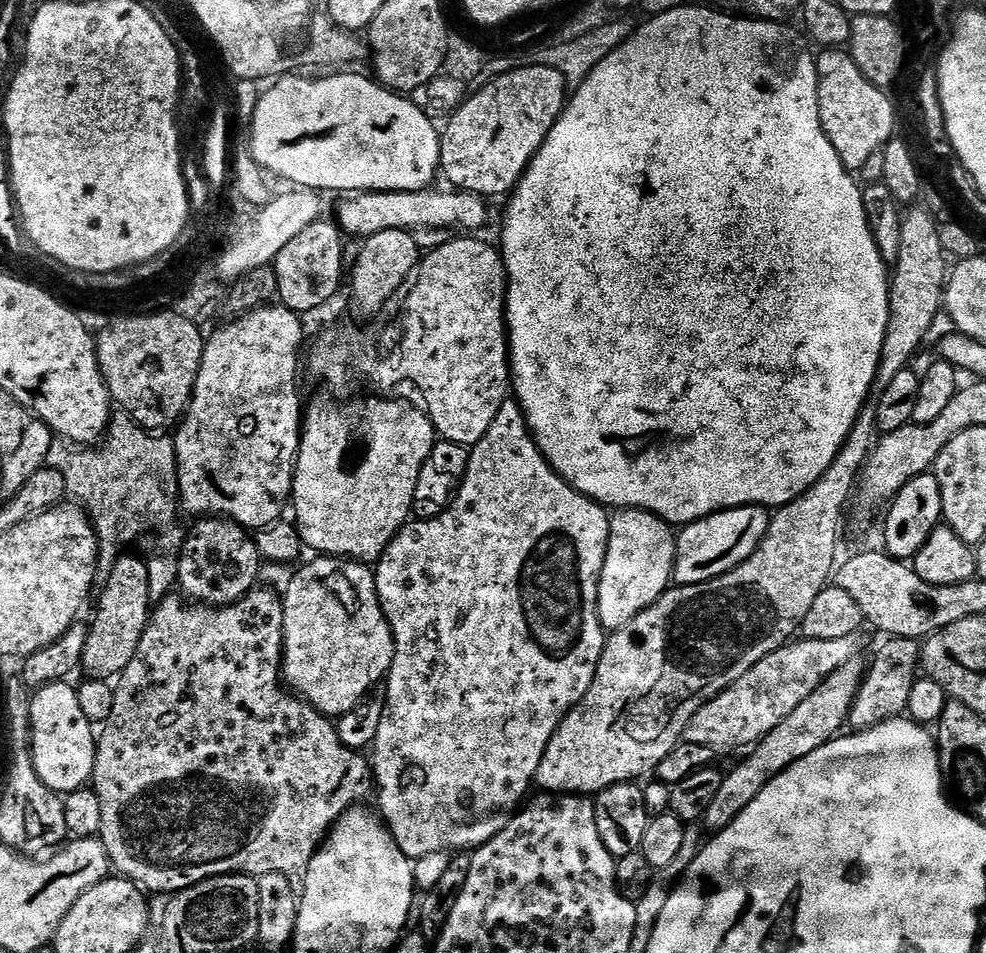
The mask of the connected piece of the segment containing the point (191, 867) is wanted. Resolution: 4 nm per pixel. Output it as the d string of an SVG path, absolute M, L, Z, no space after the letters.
M263 586L257 587L255 590L242 597L237 604L226 604L223 606L209 606L206 604L198 604L195 602L185 602L179 595L169 594L159 601L151 609L148 625L142 634L142 638L138 642L138 650L134 654L134 658L130 662L130 666L126 666L126 670L120 673L114 684L114 710L110 714L110 718L103 725L102 731L98 736L96 745L96 761L94 762L94 770L92 771L91 787L98 794L98 802L102 802L102 826L98 833L98 839L104 845L108 852L108 859L111 867L116 868L121 877L134 881L141 888L152 892L168 892L167 894L175 894L184 888L194 886L203 880L209 880L215 876L231 876L233 874L243 874L246 876L255 876L257 878L270 874L271 872L282 872L285 874L299 873L301 870L307 869L308 864L314 858L314 854L319 850L321 844L324 843L329 832L332 831L333 824L348 811L349 808L357 807L371 793L374 788L374 777L370 767L370 760L367 755L361 754L355 748L348 748L344 744L344 736L335 728L333 721L320 713L313 704L307 700L300 699L299 696L293 694L282 683L282 661L284 658L284 601L279 595L276 596L268 588Z

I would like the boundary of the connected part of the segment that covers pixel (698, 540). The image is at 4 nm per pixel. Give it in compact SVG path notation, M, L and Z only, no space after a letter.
M745 504L742 508L725 508L722 512L714 512L701 520L695 520L692 524L683 525L676 538L676 565L672 571L675 583L681 585L710 582L746 562L746 558L750 558L750 554L754 554L754 550L762 542L769 519L770 512L767 507Z

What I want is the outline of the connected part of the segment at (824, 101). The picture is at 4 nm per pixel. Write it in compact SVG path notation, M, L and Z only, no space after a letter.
M829 47L816 56L816 73L818 74L818 118L822 122L822 130L826 130L826 138L830 138L830 146L842 158L842 166L856 174L862 166L866 166L869 158L881 155L888 141L893 139L896 128L896 108L892 105L889 93L883 88L874 86L862 70L858 70L858 62L854 62L851 51L843 47Z

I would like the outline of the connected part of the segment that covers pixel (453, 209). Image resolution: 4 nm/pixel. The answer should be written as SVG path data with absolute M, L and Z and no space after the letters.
M423 188L420 192L362 192L341 199L344 201L335 219L349 237L359 238L382 234L382 230L412 232L416 228L465 228L465 233L476 234L479 228L487 226L489 201L485 197L457 190L436 191Z

